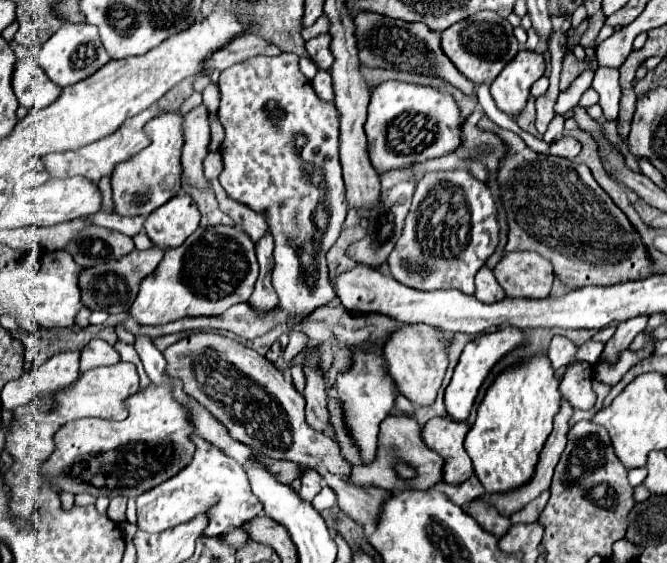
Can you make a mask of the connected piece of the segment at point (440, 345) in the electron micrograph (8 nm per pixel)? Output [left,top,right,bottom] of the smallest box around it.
[383,325,447,407]

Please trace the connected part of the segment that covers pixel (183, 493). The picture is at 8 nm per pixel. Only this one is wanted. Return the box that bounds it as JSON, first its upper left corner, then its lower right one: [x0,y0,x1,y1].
[137,437,263,537]

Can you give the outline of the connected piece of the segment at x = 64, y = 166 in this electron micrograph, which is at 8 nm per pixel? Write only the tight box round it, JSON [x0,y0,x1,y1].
[43,107,161,183]

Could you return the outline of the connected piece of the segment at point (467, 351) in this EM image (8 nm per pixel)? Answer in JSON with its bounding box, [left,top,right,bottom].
[445,327,525,421]

